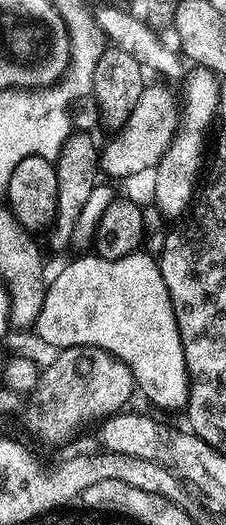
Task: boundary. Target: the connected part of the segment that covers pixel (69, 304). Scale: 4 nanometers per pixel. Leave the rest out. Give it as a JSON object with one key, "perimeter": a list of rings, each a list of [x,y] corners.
{"perimeter":[[[143,250],[119,259],[105,259],[91,252],[78,256],[81,257],[67,263],[48,283],[41,314],[33,325],[34,331],[37,330],[38,336],[54,350],[88,347],[110,352],[133,374],[136,389],[141,396],[143,394],[153,405],[161,408],[184,409],[190,392],[190,380],[172,299],[169,298],[156,257]]]}

